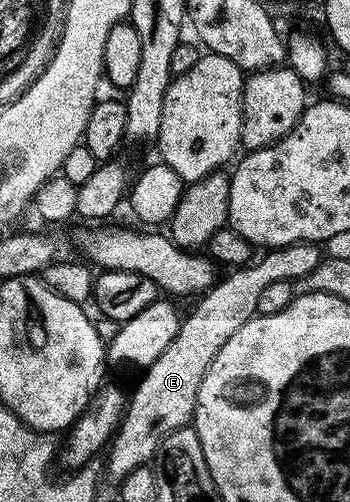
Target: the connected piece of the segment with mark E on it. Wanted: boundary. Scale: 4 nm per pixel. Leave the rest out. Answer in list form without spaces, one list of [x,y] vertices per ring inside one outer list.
[[[302,240],[298,244],[285,244],[282,248],[263,251],[262,257],[259,255],[242,268],[233,269],[226,274],[230,276],[223,275],[193,301],[194,309],[181,317],[178,333],[168,350],[164,350],[164,354],[160,354],[160,358],[141,373],[142,381],[135,386],[134,393],[129,393],[122,422],[105,453],[105,479],[107,476],[113,482],[121,482],[132,470],[147,467],[157,457],[162,439],[193,421],[200,382],[208,366],[212,366],[212,358],[216,358],[220,346],[224,346],[224,342],[228,342],[244,322],[255,316],[260,294],[271,282],[293,282],[312,274],[324,258],[324,252],[318,248],[321,247],[317,243]]]

